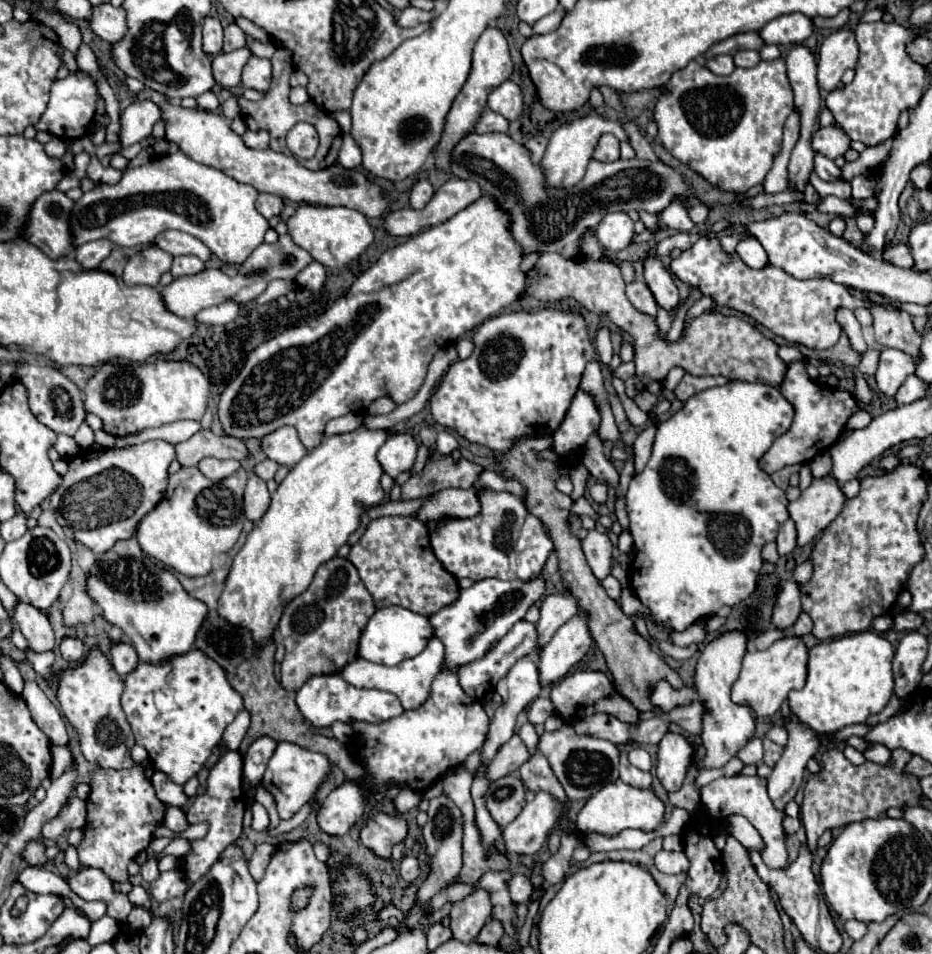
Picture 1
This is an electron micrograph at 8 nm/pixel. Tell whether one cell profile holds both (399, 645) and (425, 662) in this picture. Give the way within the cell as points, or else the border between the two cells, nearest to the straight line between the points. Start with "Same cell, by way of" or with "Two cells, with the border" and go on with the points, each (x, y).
Two cells, with the border (359, 656), (362, 659), (366, 659), (366, 661), (379, 663), (380, 665), (398, 665), (403, 660), (414, 658), (422, 653), (435, 636)

